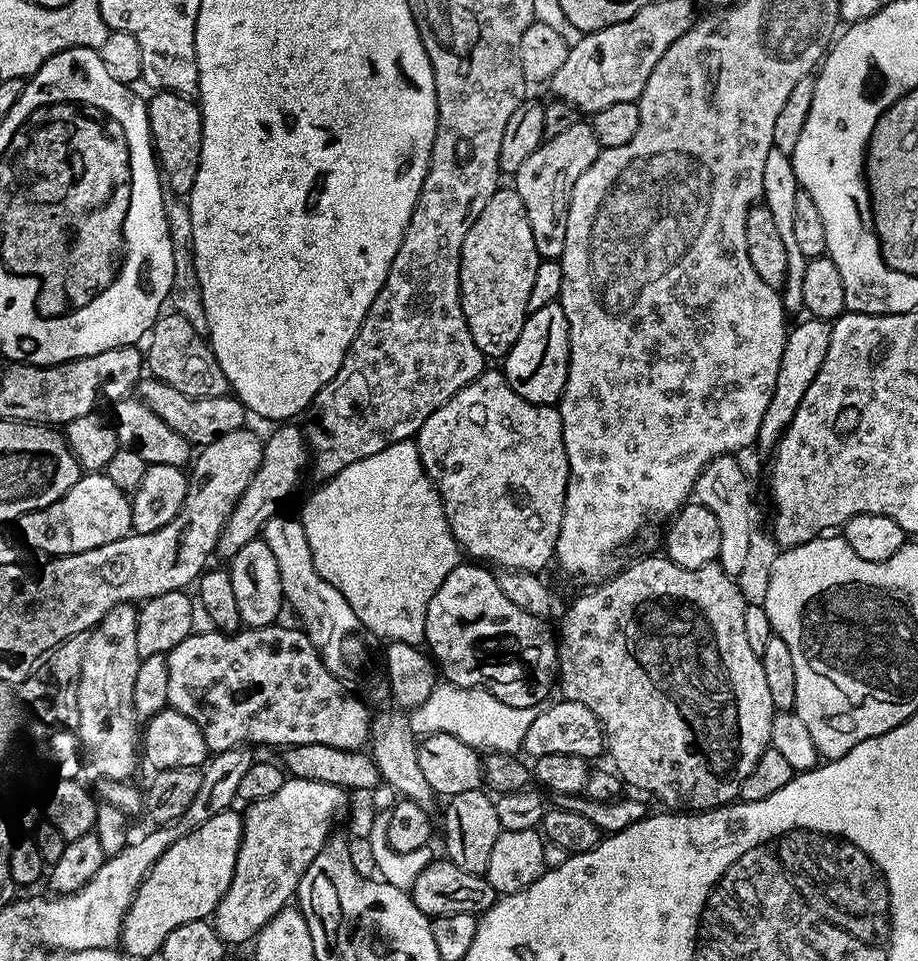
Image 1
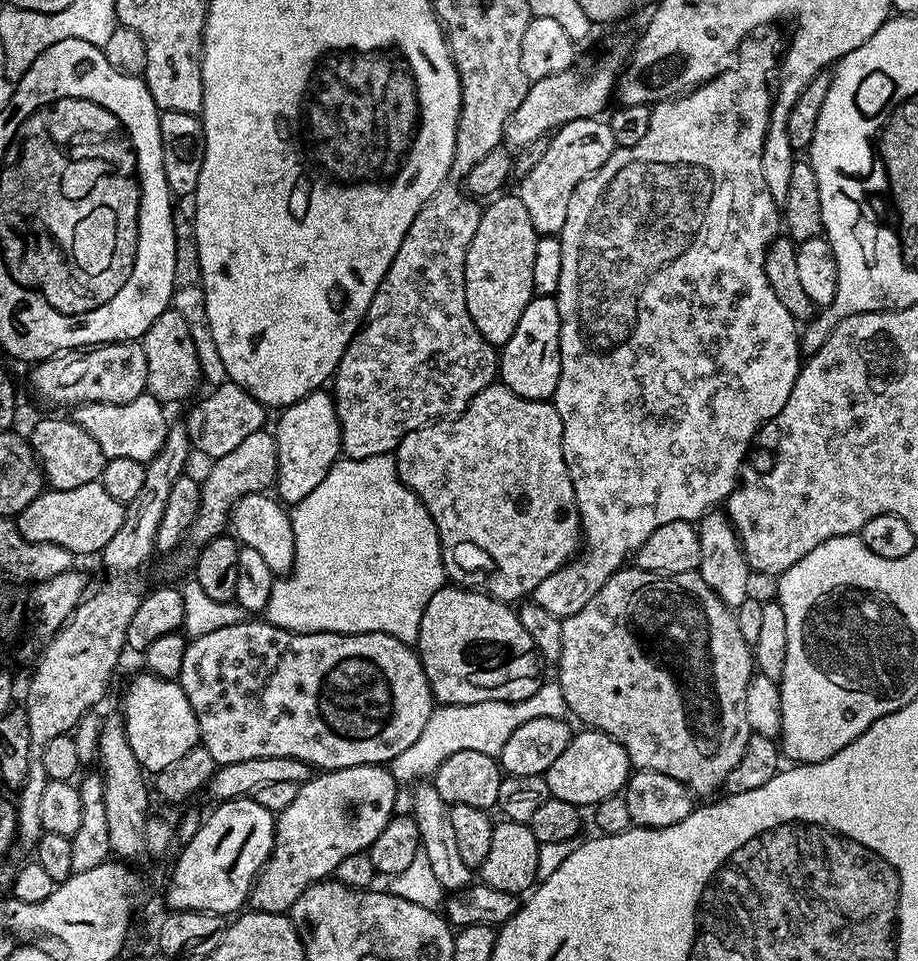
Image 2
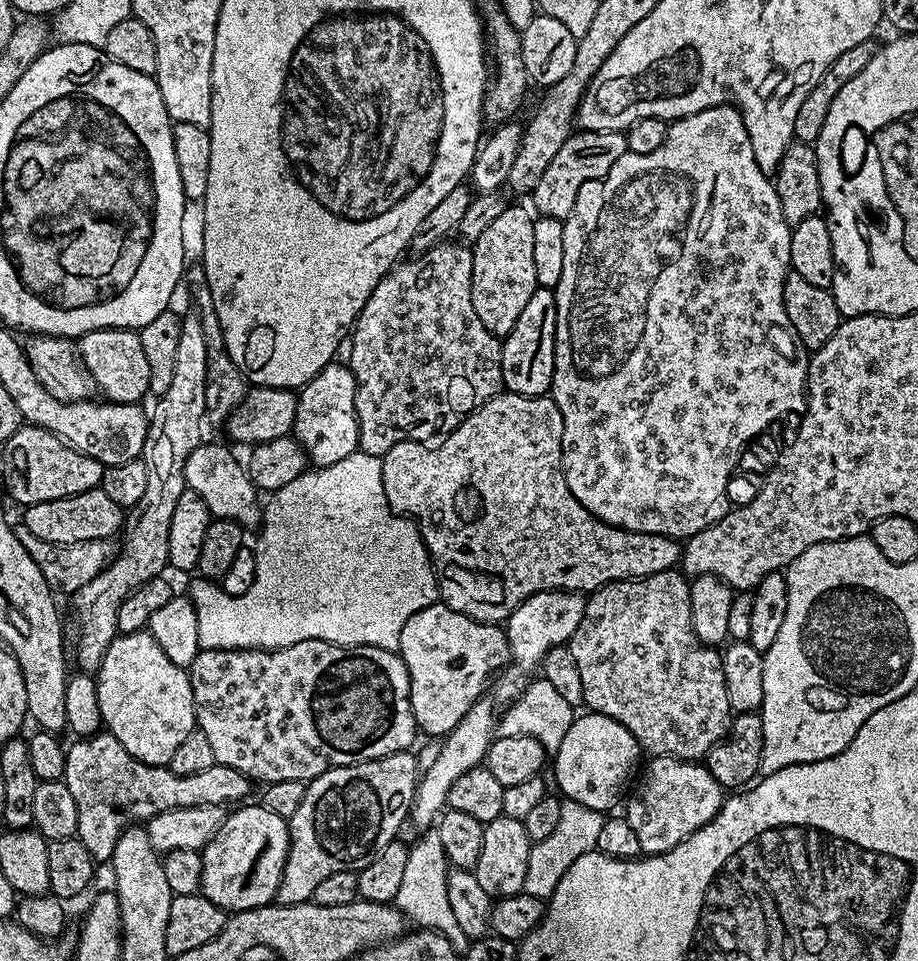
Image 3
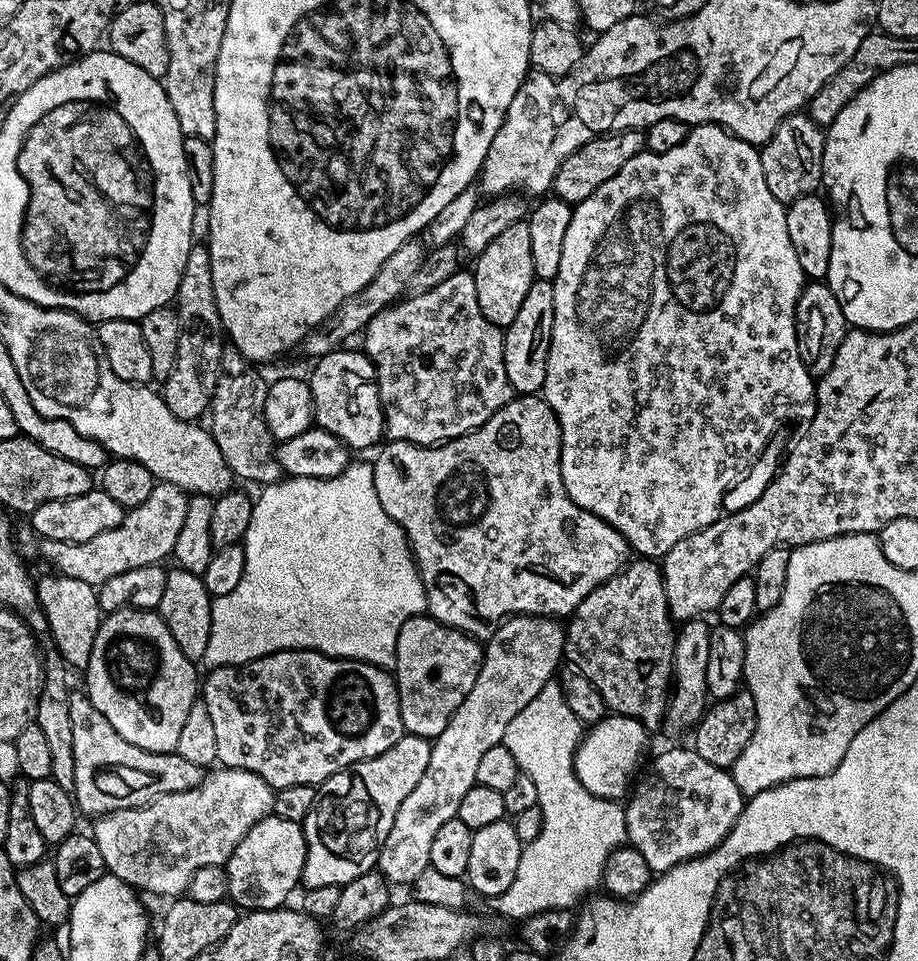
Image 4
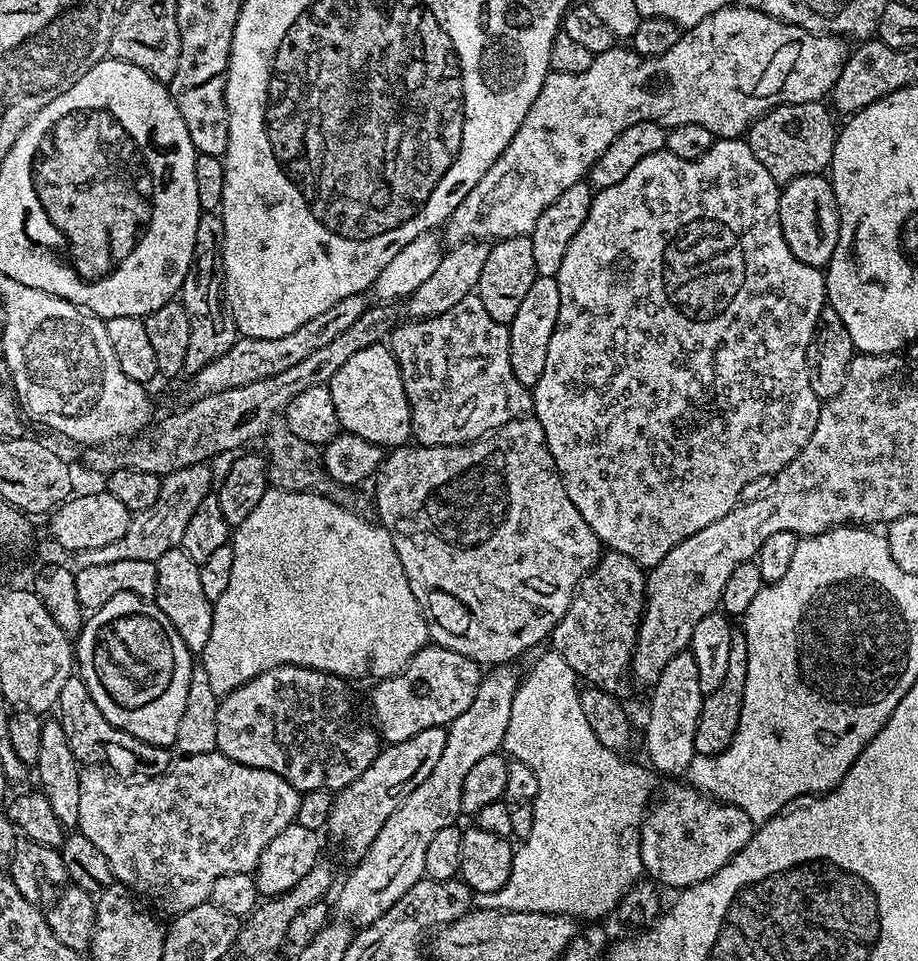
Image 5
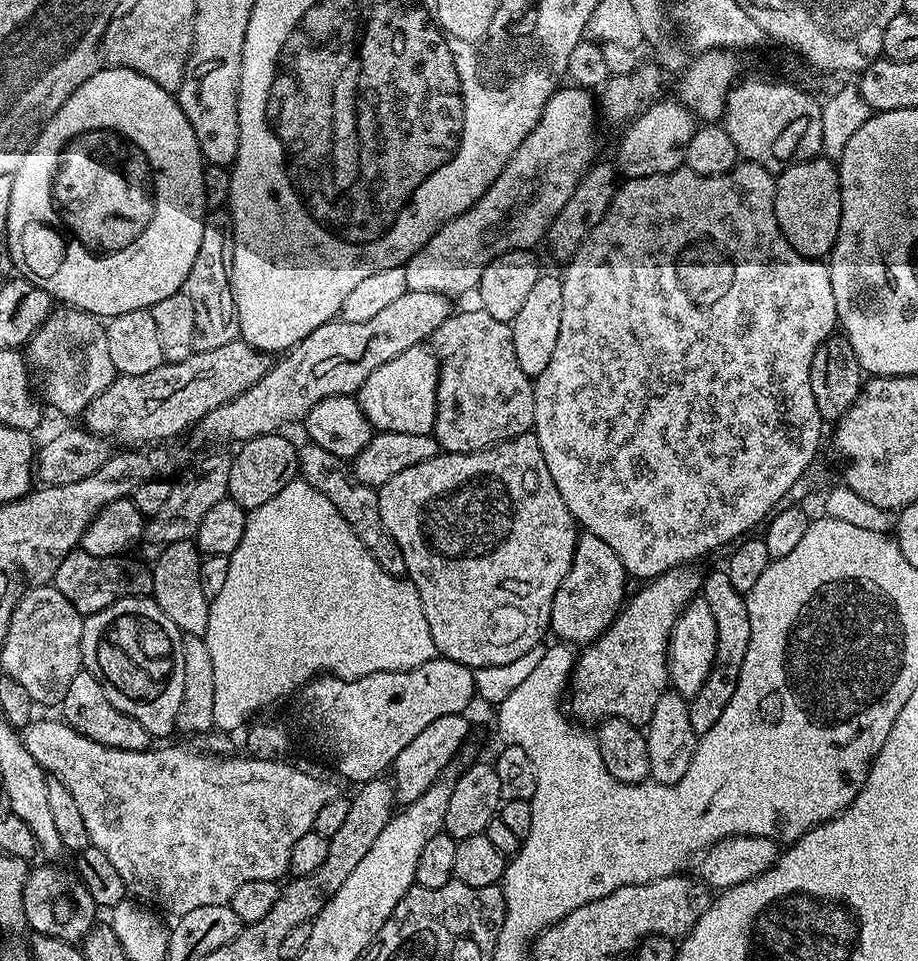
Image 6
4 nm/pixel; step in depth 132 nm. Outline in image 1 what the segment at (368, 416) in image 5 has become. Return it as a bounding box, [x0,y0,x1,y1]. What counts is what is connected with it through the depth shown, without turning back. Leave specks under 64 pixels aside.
[215,422,310,558]

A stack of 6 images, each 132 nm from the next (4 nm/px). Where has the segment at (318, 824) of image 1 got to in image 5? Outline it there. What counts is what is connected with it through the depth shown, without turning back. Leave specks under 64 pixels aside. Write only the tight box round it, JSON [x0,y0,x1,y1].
[327,727,447,858]

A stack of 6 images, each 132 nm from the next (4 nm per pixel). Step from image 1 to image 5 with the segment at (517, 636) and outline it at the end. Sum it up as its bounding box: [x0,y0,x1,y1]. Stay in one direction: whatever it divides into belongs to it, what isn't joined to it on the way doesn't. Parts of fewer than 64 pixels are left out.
[372,643,481,745]

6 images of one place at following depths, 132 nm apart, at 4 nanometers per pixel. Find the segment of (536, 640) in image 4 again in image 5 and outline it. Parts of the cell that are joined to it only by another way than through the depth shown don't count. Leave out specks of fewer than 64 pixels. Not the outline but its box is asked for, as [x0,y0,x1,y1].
[334,666,518,926]

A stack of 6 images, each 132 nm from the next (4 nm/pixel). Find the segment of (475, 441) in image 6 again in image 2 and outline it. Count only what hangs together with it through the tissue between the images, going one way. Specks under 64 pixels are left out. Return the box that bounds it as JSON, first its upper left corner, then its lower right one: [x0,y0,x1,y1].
[330,182,498,460]

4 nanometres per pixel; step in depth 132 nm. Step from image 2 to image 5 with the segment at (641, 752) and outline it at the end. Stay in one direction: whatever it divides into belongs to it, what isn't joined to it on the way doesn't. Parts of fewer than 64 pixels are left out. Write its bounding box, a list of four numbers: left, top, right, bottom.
[550,551,646,697]

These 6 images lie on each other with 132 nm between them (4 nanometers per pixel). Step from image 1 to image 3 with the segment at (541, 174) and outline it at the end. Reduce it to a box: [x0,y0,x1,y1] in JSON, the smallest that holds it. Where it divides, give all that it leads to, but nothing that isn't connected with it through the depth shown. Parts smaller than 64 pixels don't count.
[530,131,628,220]

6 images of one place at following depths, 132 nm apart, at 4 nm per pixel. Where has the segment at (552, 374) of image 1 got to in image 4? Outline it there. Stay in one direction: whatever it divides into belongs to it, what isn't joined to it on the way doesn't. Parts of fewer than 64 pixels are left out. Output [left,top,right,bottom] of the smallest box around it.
[504,280,554,394]

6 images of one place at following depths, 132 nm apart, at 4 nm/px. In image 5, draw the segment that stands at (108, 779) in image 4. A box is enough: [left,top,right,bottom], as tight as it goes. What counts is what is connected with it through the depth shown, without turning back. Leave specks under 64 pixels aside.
[56,674,174,781]

